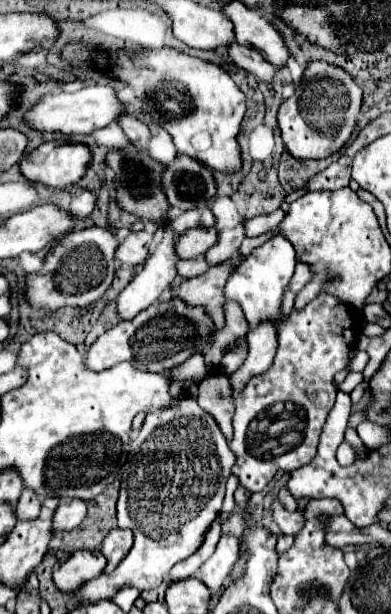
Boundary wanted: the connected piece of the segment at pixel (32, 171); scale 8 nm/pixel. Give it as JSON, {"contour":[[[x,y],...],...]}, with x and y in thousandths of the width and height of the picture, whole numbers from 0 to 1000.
{"contour":[[[151,226],[151,230],[130,230],[130,233],[115,233],[115,236],[84,243],[74,249],[74,256],[49,265],[49,275],[54,275],[54,285],[64,292],[74,292],[79,298],[105,298],[105,301],[136,305],[136,308],[166,308],[171,301],[202,295],[217,285],[217,272],[228,262],[233,262],[233,246],[217,236],[166,233]]]}

